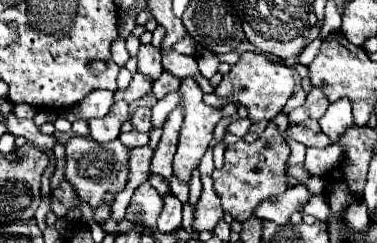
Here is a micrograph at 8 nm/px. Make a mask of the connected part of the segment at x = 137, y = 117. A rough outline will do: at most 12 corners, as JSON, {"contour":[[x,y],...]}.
{"contour":[[138,107],[130,117],[136,131],[150,131],[150,109]]}

